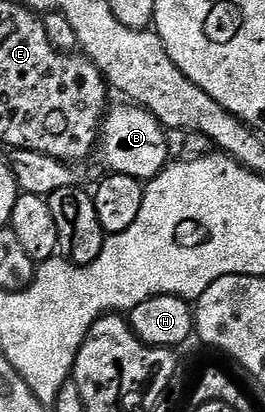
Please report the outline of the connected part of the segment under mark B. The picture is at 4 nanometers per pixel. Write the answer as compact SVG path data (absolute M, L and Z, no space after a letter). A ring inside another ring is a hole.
M137 105L118 107L105 116L100 128L100 151L111 172L127 175L139 181L155 179L171 162L170 147L166 144L167 128L151 111Z

